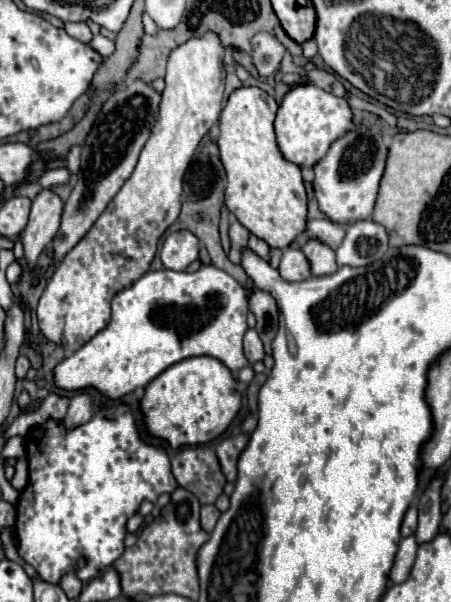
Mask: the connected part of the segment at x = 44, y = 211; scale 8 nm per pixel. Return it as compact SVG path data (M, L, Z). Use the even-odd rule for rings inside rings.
M44 188L32 200L30 222L20 234L20 240L24 244L24 254L30 266L36 262L38 254L44 250L46 244L52 242L54 234L58 232L60 214L62 214L62 198L54 194L50 188Z

